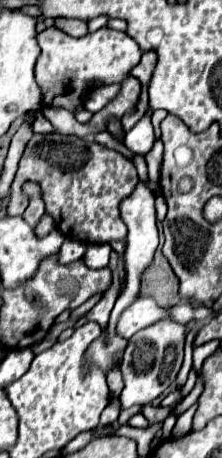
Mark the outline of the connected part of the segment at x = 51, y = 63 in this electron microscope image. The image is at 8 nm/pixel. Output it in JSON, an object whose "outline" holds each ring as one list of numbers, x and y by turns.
{"outline":[[48,27,38,35,38,45,42,49,36,61,36,81,42,89,42,101,52,107,64,107,76,115,80,123,88,123,92,113,84,109,86,85,92,81,102,81,104,85,122,83,128,79,128,73,140,61,140,47,122,31,108,27,88,33,86,37,74,39,56,27]]}

